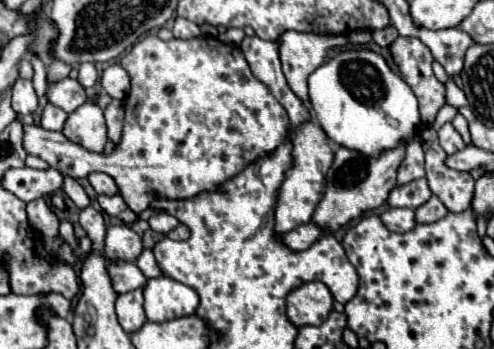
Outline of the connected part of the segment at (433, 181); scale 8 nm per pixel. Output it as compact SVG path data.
M430 126L418 134L418 140L426 154L426 178L432 194L436 194L442 204L454 214L468 210L472 206L474 178L468 172L450 170L444 166L446 152L440 148L438 136Z

